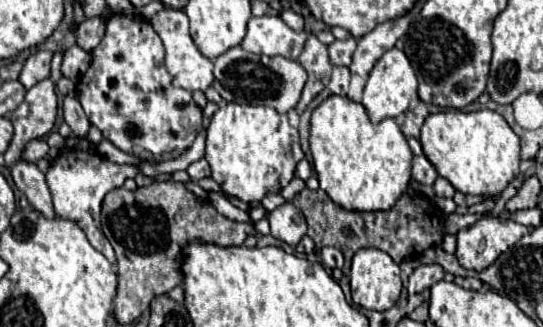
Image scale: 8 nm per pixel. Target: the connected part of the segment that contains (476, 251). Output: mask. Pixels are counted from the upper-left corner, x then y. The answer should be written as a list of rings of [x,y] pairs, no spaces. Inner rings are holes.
[[[479,219],[473,227],[461,229],[457,233],[455,255],[461,267],[479,273],[527,233],[527,227],[511,219]]]

